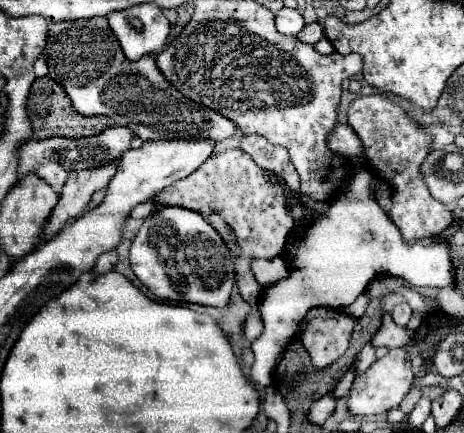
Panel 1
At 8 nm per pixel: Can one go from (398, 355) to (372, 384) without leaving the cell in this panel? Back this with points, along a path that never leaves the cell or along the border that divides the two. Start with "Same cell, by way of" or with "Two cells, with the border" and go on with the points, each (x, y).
Same cell, by way of (390, 375)

